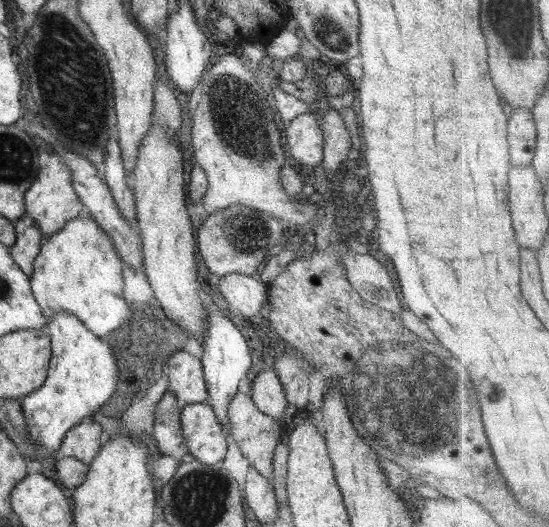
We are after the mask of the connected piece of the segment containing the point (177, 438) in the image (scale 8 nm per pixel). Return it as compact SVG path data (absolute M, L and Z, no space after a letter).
M166 392L154 406L154 427L152 437L164 456L176 458L182 463L182 457L188 453L188 446L184 443L182 426L180 426L180 405L178 397L172 392Z

